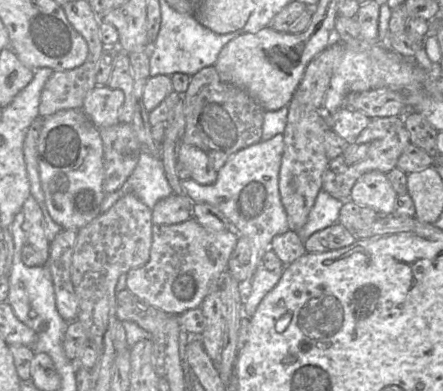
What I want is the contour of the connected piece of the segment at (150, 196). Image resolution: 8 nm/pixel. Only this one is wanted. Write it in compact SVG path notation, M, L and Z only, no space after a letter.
M142 151L138 164L123 186L105 196L100 214L109 211L117 201L129 193L135 195L150 209L173 193L161 160L154 157L150 151Z

